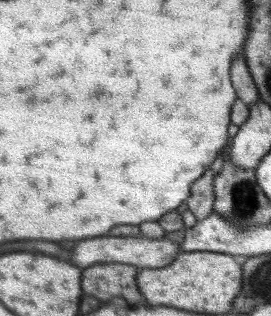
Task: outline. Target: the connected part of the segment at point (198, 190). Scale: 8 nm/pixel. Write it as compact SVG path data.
M209 167L199 179L196 179L191 184L187 207L199 221L214 212L214 201L216 198L214 192L215 176L214 172L211 171L211 167Z

